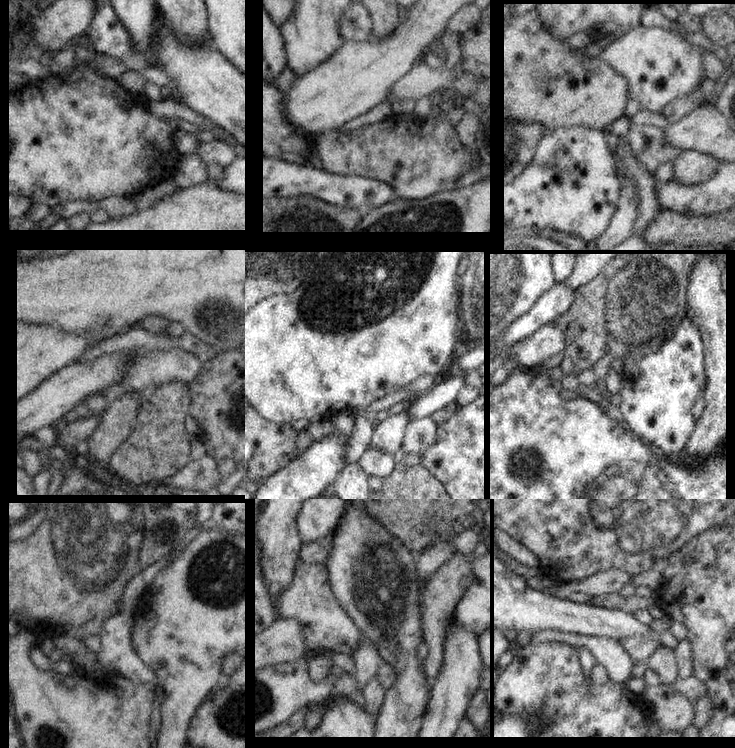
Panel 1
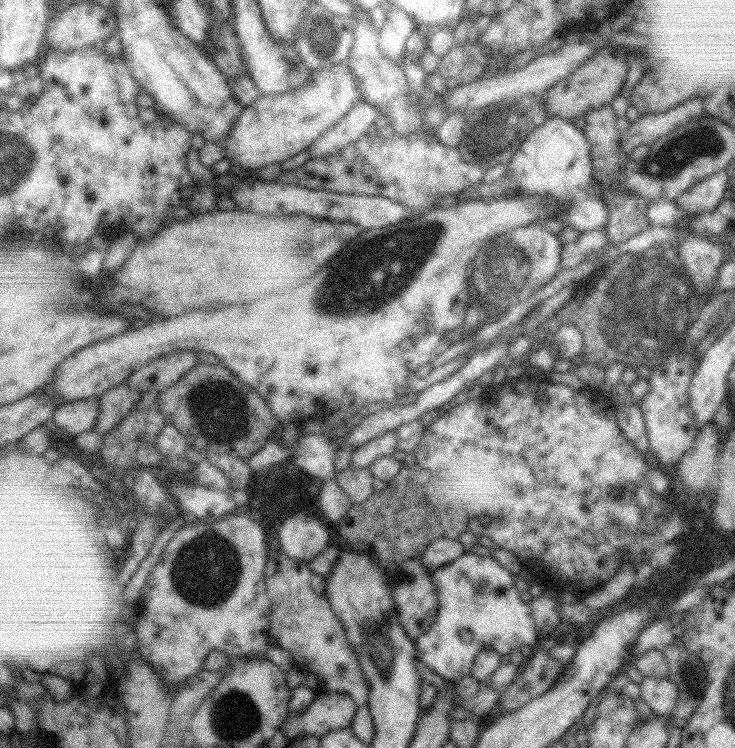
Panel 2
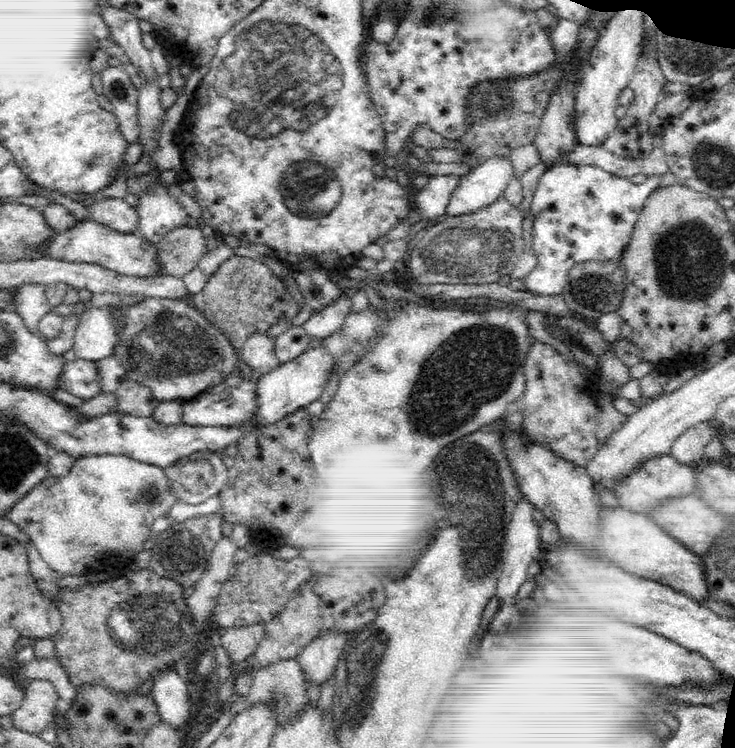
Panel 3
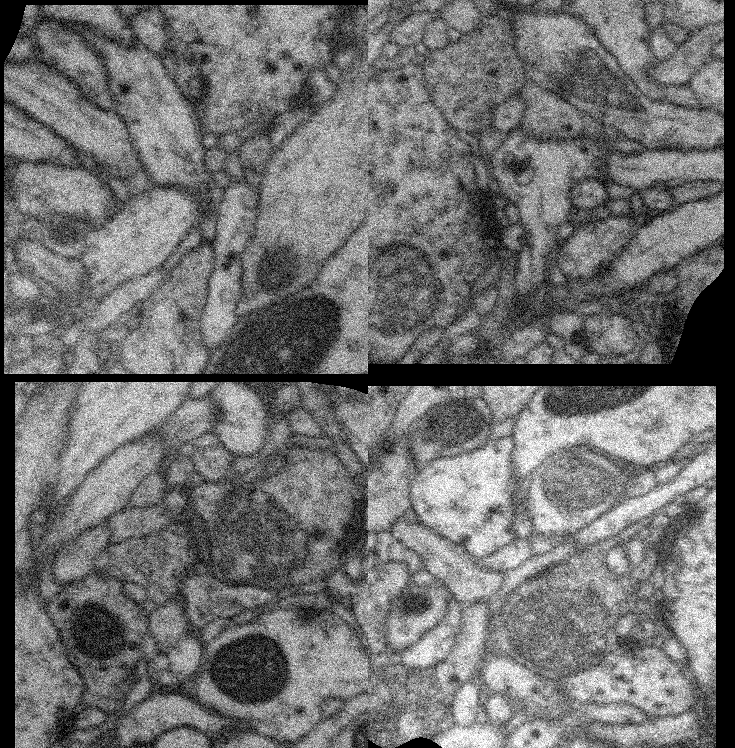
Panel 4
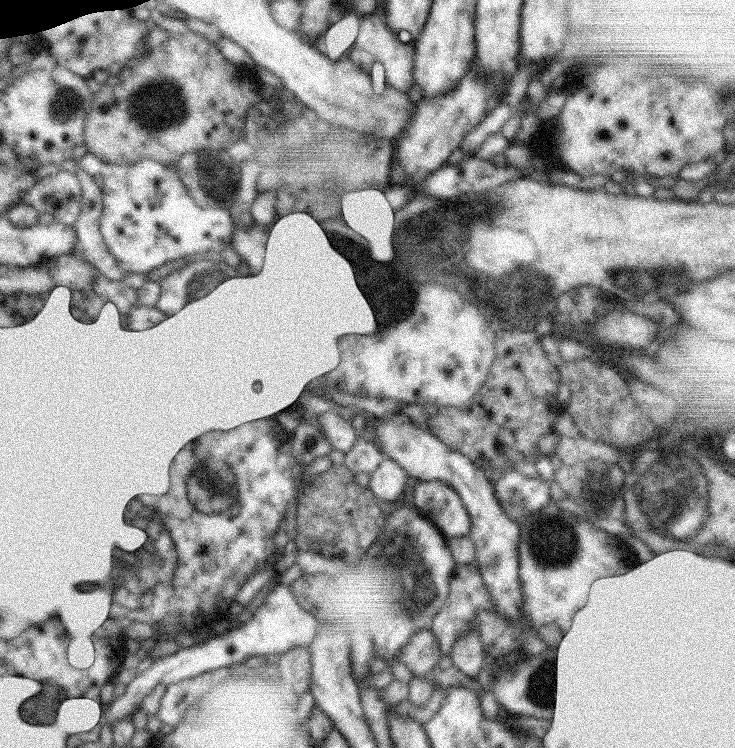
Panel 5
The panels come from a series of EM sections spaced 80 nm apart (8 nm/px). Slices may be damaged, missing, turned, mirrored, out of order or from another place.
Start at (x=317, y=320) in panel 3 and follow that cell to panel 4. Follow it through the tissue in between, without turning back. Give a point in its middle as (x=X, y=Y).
(x=410, y=32)

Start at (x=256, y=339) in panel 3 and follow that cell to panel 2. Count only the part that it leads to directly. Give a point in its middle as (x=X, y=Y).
(x=356, y=482)

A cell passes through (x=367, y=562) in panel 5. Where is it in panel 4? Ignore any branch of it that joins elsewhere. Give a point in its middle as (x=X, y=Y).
(x=560, y=54)

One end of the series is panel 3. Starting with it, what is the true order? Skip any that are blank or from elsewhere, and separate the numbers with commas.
3, 5, 1, 4, 2

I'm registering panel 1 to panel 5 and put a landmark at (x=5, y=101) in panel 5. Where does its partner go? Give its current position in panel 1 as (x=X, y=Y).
(x=695, y=50)

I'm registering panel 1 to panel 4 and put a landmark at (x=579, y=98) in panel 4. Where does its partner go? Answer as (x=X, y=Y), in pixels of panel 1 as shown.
(x=406, y=609)

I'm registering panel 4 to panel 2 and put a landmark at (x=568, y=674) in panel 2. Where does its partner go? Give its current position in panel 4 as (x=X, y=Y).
(x=574, y=277)

